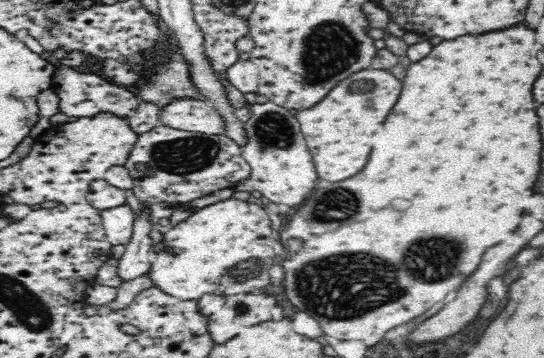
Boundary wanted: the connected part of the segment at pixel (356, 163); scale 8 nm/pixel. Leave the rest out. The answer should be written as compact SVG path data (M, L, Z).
M364 69L342 80L322 102L318 102L318 106L296 114L322 180L340 182L352 178L366 166L372 150L368 142L390 114L400 90L402 82L394 78L389 70Z

